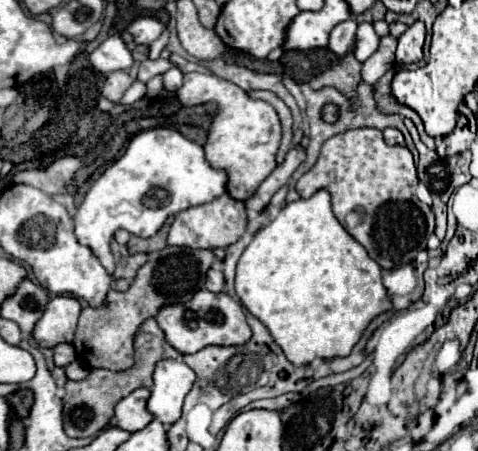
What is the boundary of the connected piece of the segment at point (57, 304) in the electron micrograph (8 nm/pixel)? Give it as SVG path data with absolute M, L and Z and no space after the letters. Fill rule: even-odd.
M54 296L36 322L32 336L42 348L54 348L62 342L72 342L80 316L80 304L70 296Z

